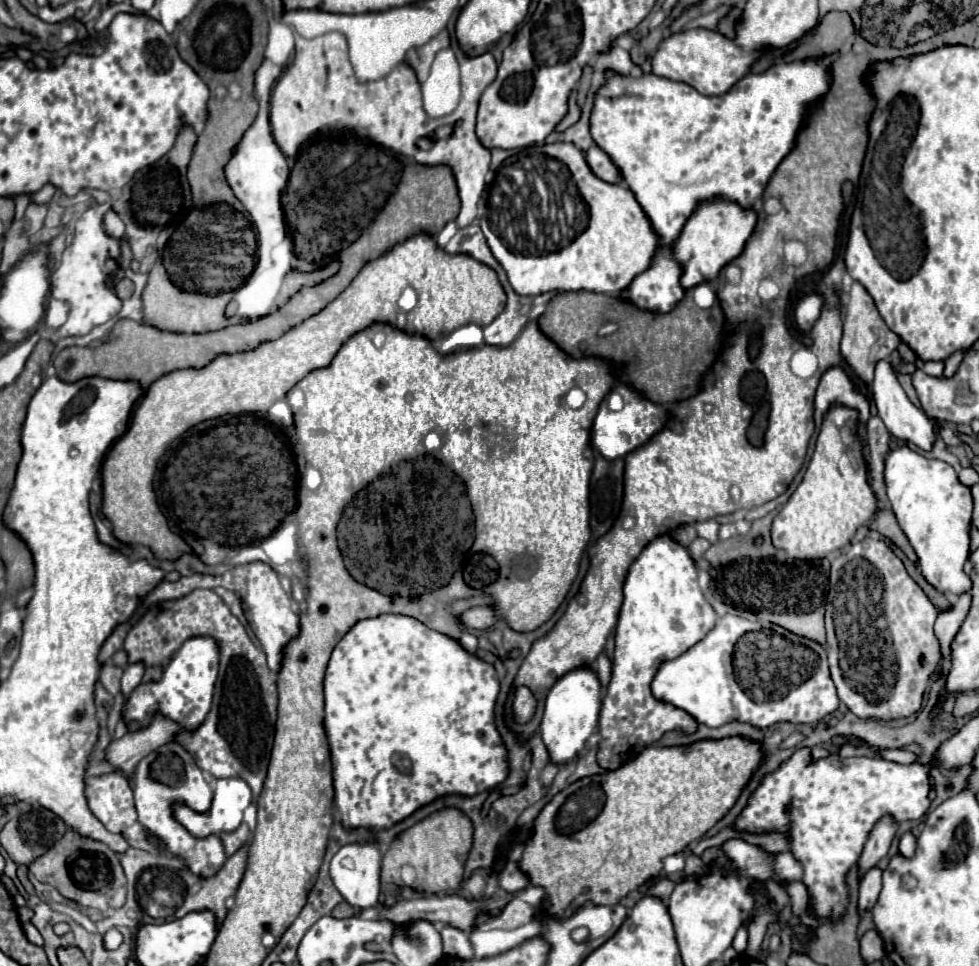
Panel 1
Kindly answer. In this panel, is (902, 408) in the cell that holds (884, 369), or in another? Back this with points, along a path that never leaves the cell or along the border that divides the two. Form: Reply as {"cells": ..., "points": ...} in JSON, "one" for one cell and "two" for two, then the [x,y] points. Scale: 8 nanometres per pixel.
{"cells":"one","points":[[902,407]]}

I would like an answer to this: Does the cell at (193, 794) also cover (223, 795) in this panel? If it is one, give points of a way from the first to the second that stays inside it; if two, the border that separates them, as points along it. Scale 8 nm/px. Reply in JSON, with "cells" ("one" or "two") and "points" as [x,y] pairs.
{"cells":"two","points":[[213,785],[213,799],[209,813],[196,813],[189,806],[182,805],[181,802],[175,802],[173,806],[174,814]]}

